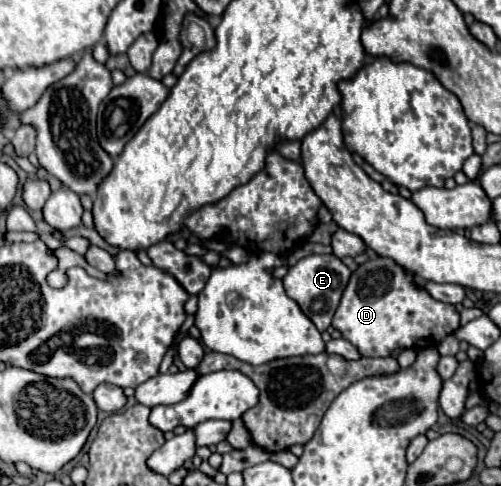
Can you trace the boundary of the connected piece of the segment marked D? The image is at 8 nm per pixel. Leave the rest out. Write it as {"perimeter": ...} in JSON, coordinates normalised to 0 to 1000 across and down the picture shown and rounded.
{"perimeter":[[[739,527],[735,539],[719,543],[703,560],[699,580],[695,580],[695,588],[683,605],[679,630],[675,630],[675,638],[663,654],[663,671],[671,679],[679,679],[683,695],[703,704],[723,733],[754,737],[754,733],[774,733],[782,720],[866,716],[866,712],[878,708],[882,695],[910,683],[914,658],[918,658],[918,650],[914,650],[914,642],[906,638],[902,626],[886,626],[886,621],[858,613],[846,597],[834,593],[822,564],[806,564],[806,556],[798,556],[798,547],[790,547],[790,539],[782,539],[778,531]]]}

